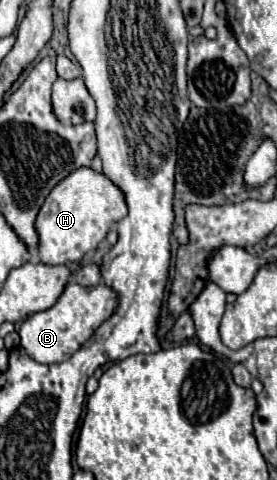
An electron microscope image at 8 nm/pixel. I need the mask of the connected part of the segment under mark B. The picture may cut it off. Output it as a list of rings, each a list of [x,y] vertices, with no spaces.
[[[68,282],[58,302],[42,312],[28,316],[20,326],[20,344],[22,348],[42,364],[54,364],[68,360],[80,346],[94,334],[94,330],[106,322],[118,308],[118,294],[106,286],[104,282],[98,286],[80,286],[76,282]]]

